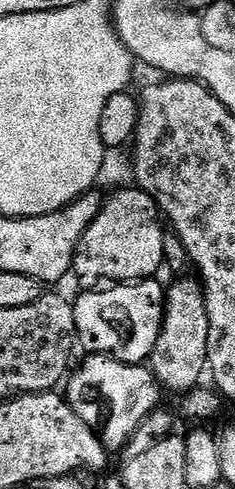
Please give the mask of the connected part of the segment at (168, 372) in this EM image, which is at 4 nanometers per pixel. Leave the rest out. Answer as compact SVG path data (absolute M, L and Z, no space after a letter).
M178 277L175 278L173 282L174 284L169 284L168 292L166 294L166 317L165 321L162 323L162 336L159 337L158 345L156 349L151 353L148 363L154 372L155 379L158 380L159 384L161 384L161 386L165 388L167 392L182 391L181 393L189 393L195 390L195 388L197 388L199 384L201 384L198 382L201 381L202 374L205 376L208 371L208 364L206 358L208 357L208 331L210 329L210 325L208 323L208 305L206 304L206 290L202 286L201 282L199 282L199 280L194 277Z

